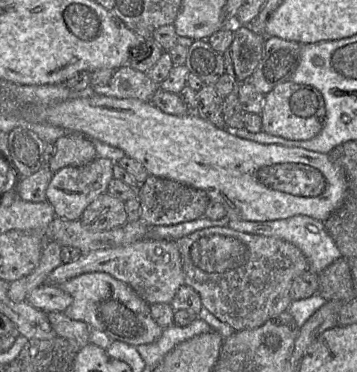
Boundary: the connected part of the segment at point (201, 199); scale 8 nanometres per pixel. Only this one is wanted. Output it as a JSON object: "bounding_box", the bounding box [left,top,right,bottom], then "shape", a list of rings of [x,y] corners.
{"bounding_box":[137,175,210,226],"shape":[[[149,175],[137,188],[137,198],[141,205],[141,214],[138,221],[152,226],[170,226],[192,221],[204,216],[210,201],[207,194],[177,181]]]}

